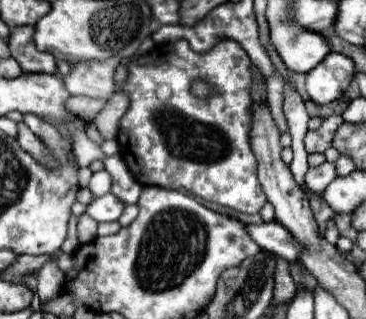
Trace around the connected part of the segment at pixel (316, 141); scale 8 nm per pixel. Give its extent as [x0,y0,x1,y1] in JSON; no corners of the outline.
[304,115,344,153]

